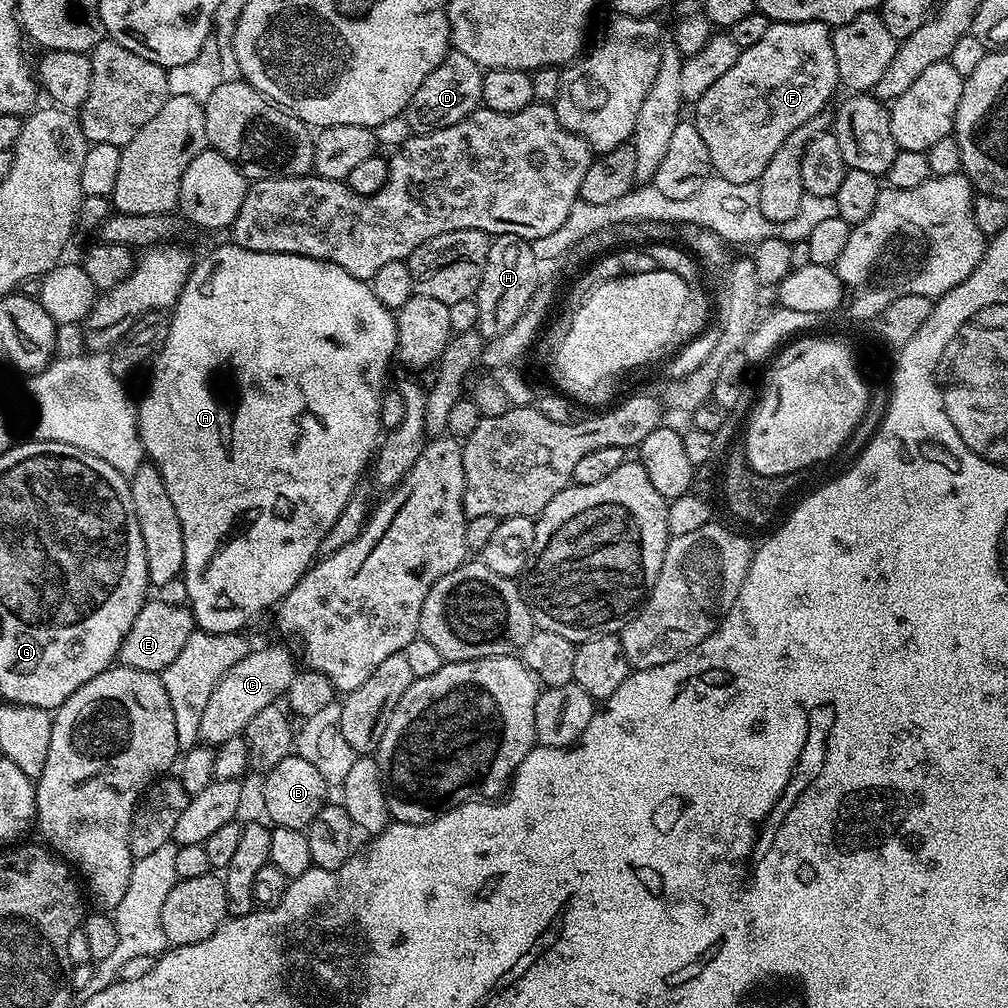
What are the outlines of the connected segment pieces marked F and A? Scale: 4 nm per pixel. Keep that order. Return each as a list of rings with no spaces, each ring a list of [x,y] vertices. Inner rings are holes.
[[[815,20],[814,22],[782,22],[781,24],[769,23],[766,35],[760,41],[754,42],[754,46],[743,49],[741,51],[738,62],[734,62],[734,66],[730,68],[709,90],[695,103],[696,116],[694,122],[698,126],[698,132],[702,136],[702,140],[706,143],[706,148],[710,153],[713,171],[720,177],[726,178],[728,182],[752,182],[755,183],[761,176],[762,170],[766,167],[770,159],[773,158],[778,147],[782,146],[786,138],[790,136],[802,125],[819,112],[825,111],[829,107],[828,99],[832,96],[832,91],[838,88],[838,66],[834,62],[834,46],[832,45],[832,32],[829,25],[823,24]]]
[[[225,242],[225,244],[218,245],[213,252],[206,253],[201,260],[197,259],[193,263],[192,273],[189,274],[188,281],[182,286],[182,294],[176,300],[176,307],[171,309],[166,342],[159,354],[156,355],[156,363],[150,369],[150,375],[147,377],[147,379],[149,378],[148,389],[145,390],[144,397],[138,400],[136,425],[140,431],[140,442],[144,447],[145,457],[155,464],[156,469],[162,474],[162,482],[166,482],[166,494],[170,494],[170,502],[174,502],[174,510],[178,510],[178,522],[182,522],[182,546],[184,547],[182,578],[186,582],[187,607],[191,608],[192,619],[199,631],[210,634],[230,634],[244,630],[244,627],[255,616],[260,615],[267,608],[275,609],[280,601],[286,598],[286,594],[290,594],[290,590],[294,590],[294,586],[308,573],[308,569],[317,559],[322,546],[322,538],[326,538],[330,526],[334,526],[334,522],[338,522],[338,514],[342,514],[346,502],[350,502],[350,494],[354,494],[356,487],[365,479],[364,471],[367,468],[369,471],[370,465],[373,463],[374,453],[382,439],[380,411],[382,410],[382,398],[386,391],[384,379],[388,376],[388,363],[394,360],[395,356],[396,318],[393,309],[382,306],[382,302],[378,302],[378,298],[374,298],[374,290],[369,281],[354,278],[354,274],[346,274],[346,270],[342,270],[342,266],[334,266],[334,262],[322,262],[318,258],[306,258],[298,254],[246,250],[237,244]]]

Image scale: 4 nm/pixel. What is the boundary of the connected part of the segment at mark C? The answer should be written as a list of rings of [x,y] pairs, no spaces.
[[[272,644],[269,648],[253,647],[214,686],[214,694],[206,701],[206,710],[202,710],[202,723],[198,725],[199,739],[208,746],[219,746],[226,738],[241,735],[244,727],[258,714],[258,710],[266,710],[266,706],[277,703],[287,693],[290,682],[296,677],[298,665],[292,656],[280,644]]]

